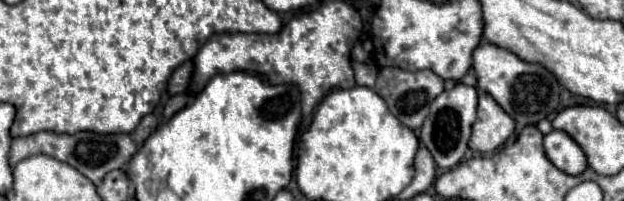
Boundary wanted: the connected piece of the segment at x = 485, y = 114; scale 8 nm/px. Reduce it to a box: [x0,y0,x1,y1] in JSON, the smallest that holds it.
[470,95,514,153]

